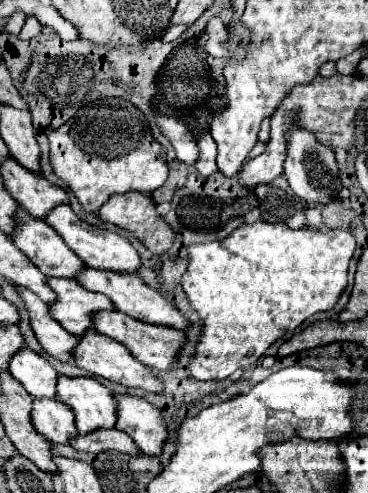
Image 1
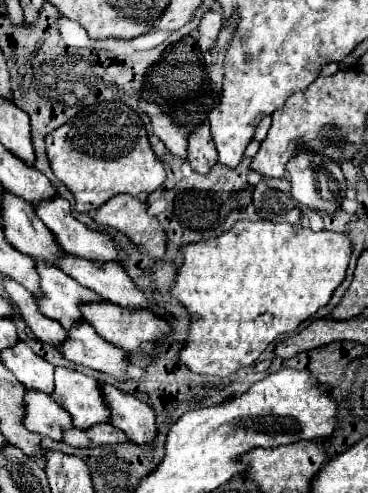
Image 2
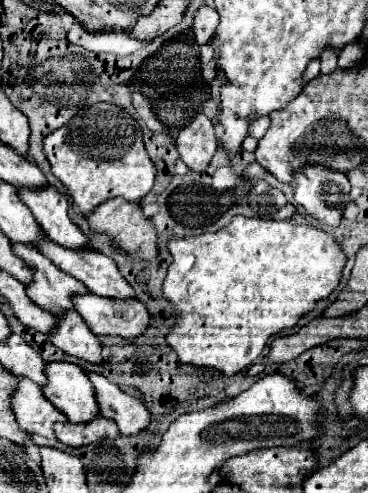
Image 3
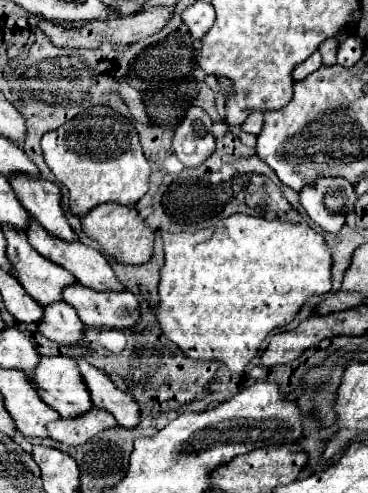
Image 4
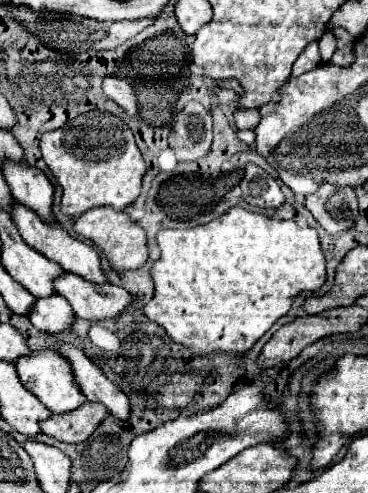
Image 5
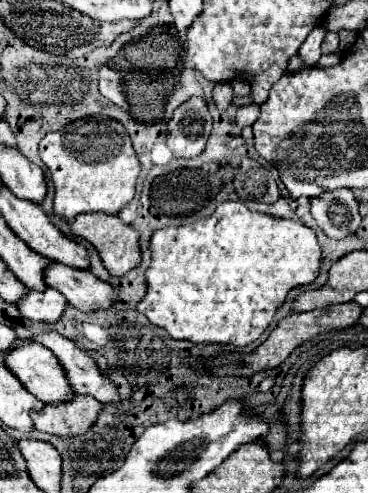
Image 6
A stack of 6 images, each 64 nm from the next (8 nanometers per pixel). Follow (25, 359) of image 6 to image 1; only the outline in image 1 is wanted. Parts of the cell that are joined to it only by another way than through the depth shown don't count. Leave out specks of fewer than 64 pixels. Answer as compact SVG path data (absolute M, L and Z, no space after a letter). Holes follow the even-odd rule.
M58 376L56 398L68 404L74 412L80 434L88 434L98 428L114 428L116 424L114 394L96 378Z

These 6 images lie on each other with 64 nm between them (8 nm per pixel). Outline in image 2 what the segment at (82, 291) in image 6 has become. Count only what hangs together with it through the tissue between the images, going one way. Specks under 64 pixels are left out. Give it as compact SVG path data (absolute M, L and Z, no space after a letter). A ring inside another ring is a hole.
M102 300L100 304L80 304L80 312L84 312L84 320L100 334L104 340L124 348L124 352L138 352L142 342L158 342L170 330L166 320L160 316L152 316L152 312L128 312L128 308L120 308L116 304L108 304Z

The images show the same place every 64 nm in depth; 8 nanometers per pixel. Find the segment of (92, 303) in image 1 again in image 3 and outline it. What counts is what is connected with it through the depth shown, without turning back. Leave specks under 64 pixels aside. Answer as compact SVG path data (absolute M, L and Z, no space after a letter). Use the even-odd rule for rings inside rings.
M12 244L12 252L20 256L32 268L32 280L26 284L26 292L34 304L58 314L72 308L70 296L88 292L74 276L68 276L56 268L48 258L44 258L36 248L28 244Z

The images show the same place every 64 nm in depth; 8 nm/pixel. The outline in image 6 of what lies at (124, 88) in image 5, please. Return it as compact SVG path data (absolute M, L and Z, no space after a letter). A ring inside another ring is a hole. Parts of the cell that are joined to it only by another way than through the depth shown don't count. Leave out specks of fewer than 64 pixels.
M107 66L100 67L98 74L98 88L100 93L105 98L108 98L110 102L114 102L114 104L122 106L124 110L128 110L128 102L126 102L126 98L124 98L124 94L122 94L121 75Z

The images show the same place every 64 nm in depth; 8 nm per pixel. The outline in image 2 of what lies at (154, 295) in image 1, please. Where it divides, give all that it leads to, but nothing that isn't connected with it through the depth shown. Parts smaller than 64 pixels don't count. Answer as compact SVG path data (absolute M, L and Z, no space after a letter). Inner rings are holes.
M68 252L60 254L56 264L82 286L104 296L104 300L124 308L152 308L152 302L134 286L120 264L94 264L94 260L84 260Z

